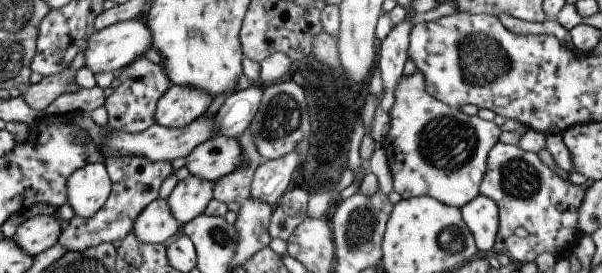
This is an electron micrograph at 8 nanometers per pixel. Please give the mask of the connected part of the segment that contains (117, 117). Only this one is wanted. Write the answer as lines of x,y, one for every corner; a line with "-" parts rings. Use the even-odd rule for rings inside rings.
144,56
137,58
119,73
118,87
109,90
104,101
104,109
108,114
107,125
112,129
122,129
126,133
139,133
146,127
154,124
154,109
158,99
171,86
162,69
145,59

